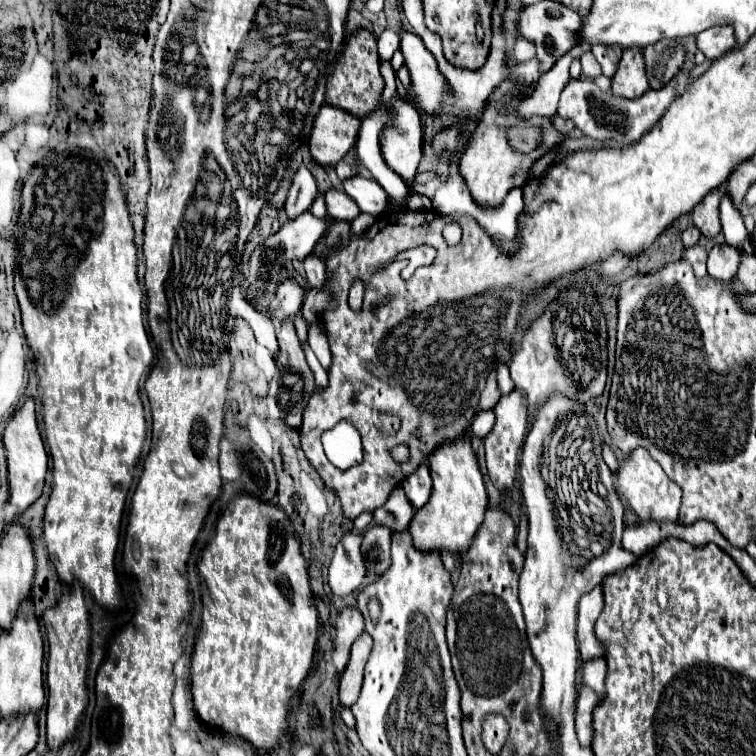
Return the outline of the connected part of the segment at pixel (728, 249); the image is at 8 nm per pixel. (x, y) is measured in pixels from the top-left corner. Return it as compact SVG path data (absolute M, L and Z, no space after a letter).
M718 243L712 247L712 251L708 255L708 273L716 279L730 281L730 279L734 279L738 267L740 267L740 259L742 259L740 249L726 245L726 243Z

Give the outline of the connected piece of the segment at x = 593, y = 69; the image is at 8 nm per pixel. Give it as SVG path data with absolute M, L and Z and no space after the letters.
M590 51L582 53L580 61L582 61L582 75L584 75L584 77L590 77L590 79L594 79L594 77L598 77L598 75L602 73L602 71L600 71L600 65L598 65L598 61L594 59L594 55L592 55Z

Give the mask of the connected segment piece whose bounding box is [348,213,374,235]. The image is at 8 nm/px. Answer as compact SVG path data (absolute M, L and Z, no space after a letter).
M358 215L358 219L354 219L352 223L348 223L350 225L350 231L356 231L356 235L362 235L370 225L374 223L374 219L372 219L372 215Z

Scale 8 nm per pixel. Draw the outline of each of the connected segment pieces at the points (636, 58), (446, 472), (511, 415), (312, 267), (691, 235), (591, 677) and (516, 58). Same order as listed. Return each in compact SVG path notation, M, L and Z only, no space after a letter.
M626 47L618 65L616 75L612 77L612 93L636 99L648 91L644 53L640 47Z
M460 437L434 449L428 465L432 475L432 495L430 501L412 517L410 533L414 545L420 547L420 551L448 549L452 553L462 553L464 547L468 547L472 541L472 535L476 535L476 527L480 527L488 505L478 457L470 445L470 439Z
M514 389L508 395L502 395L500 401L494 407L496 413L496 423L492 431L484 437L484 447L486 447L486 465L488 465L488 475L498 491L512 493L516 487L516 465L518 465L518 451L524 443L524 437L528 433L528 401L526 393L520 389Z
M309 255L303 262L307 280L311 288L321 287L326 279L326 267L322 257L312 257Z
M690 225L690 227L682 233L682 243L684 243L684 249L694 247L694 245L698 243L698 239L700 239L700 231L698 231L694 225Z
M594 659L594 661L588 661L582 665L582 681L588 683L596 695L598 695L598 703L604 701L606 697L606 687L604 687L604 679L606 679L606 661L602 659Z
M516 35L516 43L512 47L512 63L516 63L516 65L528 63L530 59L534 59L534 51L536 51L536 47L532 43L528 43L524 37Z

